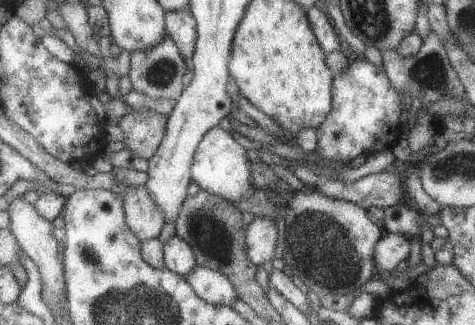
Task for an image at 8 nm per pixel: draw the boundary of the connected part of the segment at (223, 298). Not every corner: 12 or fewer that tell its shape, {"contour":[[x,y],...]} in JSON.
{"contour":[[197,265],[186,277],[201,299],[232,306],[239,297],[222,271]]}

